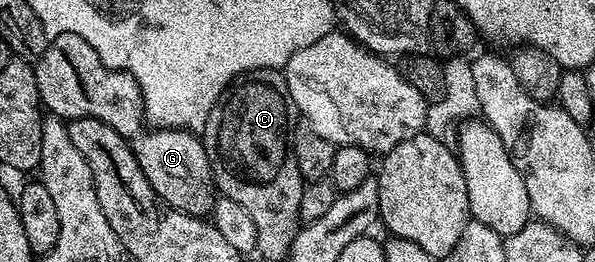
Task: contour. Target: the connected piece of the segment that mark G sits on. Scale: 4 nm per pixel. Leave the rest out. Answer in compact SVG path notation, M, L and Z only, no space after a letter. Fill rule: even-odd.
M75 34L53 35L33 67L38 96L53 117L63 120L95 118L116 128L134 149L136 160L160 201L195 216L206 216L213 211L216 187L207 147L205 150L198 139L201 137L189 130L147 128L142 93L131 74L108 69L96 48Z

